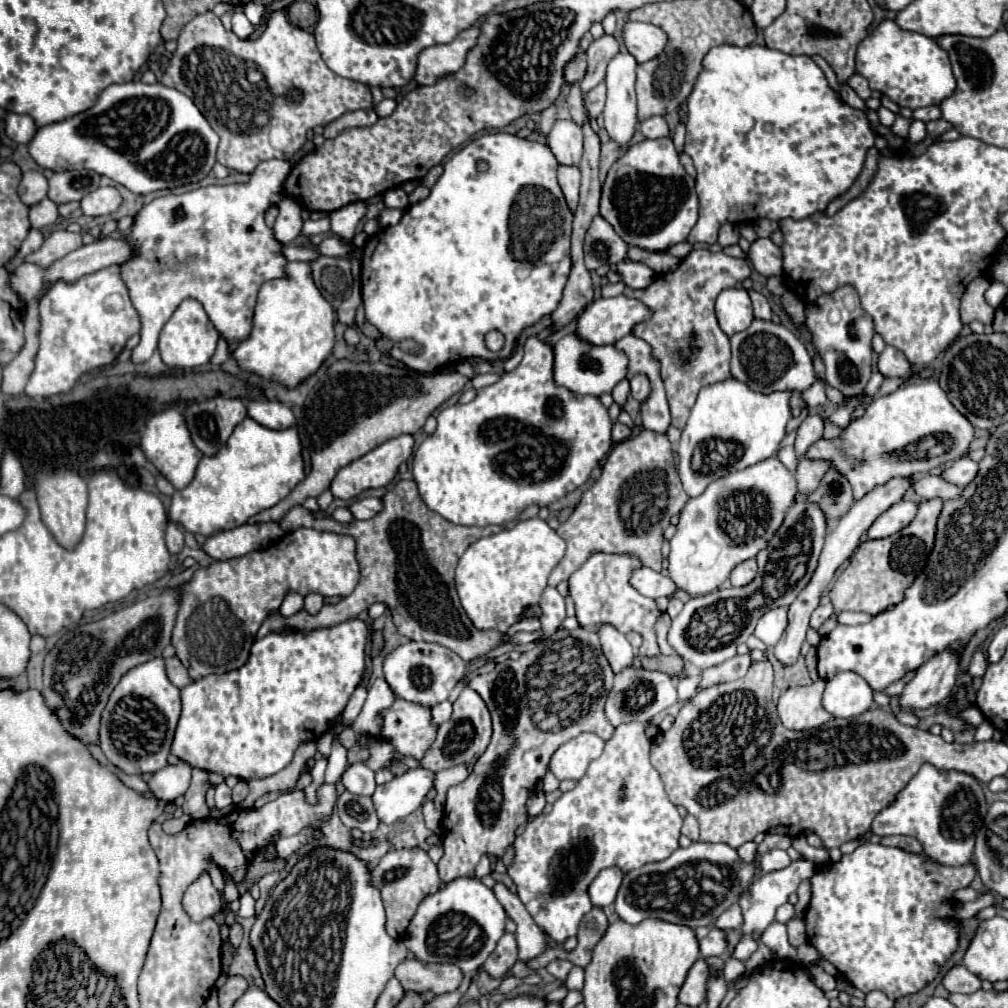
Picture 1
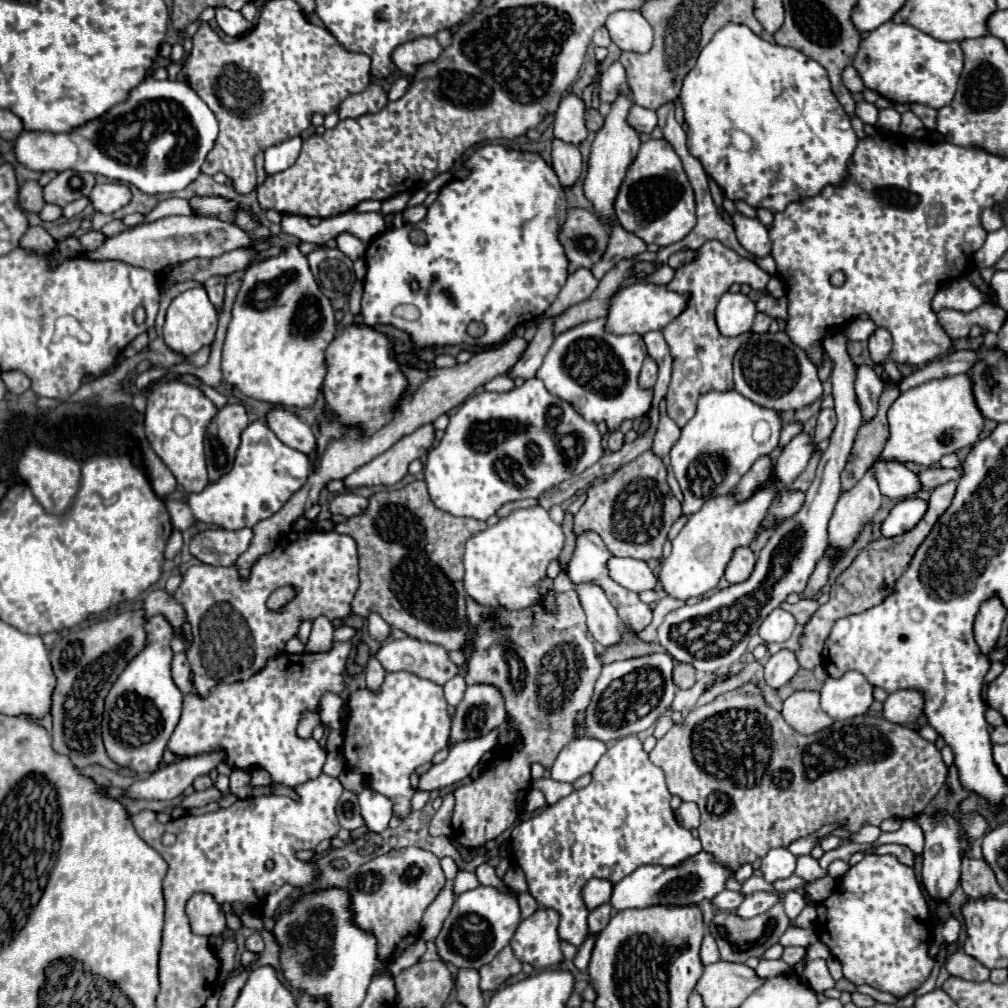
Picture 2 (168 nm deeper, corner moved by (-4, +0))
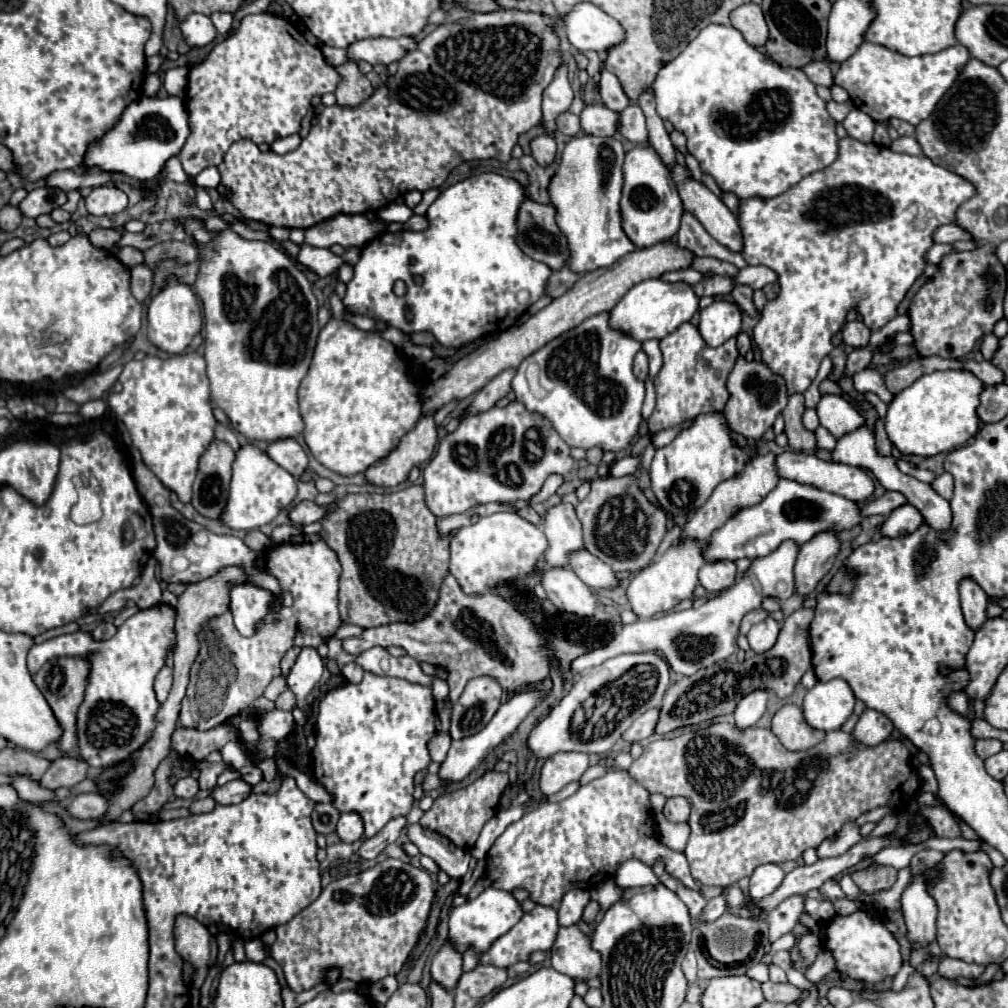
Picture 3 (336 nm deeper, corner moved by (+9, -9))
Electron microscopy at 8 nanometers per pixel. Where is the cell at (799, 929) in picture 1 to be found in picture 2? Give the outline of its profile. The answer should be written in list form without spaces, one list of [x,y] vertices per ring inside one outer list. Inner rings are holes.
[[[786,947],[784,949],[784,955],[782,955],[782,961],[786,961],[790,967],[794,967],[796,963],[802,961],[806,949],[804,947]]]

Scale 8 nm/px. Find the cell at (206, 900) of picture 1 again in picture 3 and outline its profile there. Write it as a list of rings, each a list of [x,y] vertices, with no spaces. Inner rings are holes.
[[[179,916],[175,922],[175,950],[177,954],[193,964],[195,976],[193,986],[201,988],[209,968],[215,964],[217,944],[209,930],[191,916]]]

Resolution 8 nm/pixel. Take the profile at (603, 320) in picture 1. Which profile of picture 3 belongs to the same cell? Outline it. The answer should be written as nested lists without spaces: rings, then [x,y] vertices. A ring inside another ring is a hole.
[[[651,278],[635,284],[611,310],[611,326],[619,328],[639,342],[651,338],[665,338],[675,332],[683,322],[689,322],[699,308],[699,296],[693,292],[691,284],[685,282],[663,282],[661,278]]]

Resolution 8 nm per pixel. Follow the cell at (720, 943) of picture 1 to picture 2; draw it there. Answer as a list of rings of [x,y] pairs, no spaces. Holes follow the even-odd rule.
[[[710,933],[704,935],[704,941],[702,941],[702,951],[700,951],[700,959],[704,965],[710,965],[710,963],[716,963],[720,961],[720,951],[716,947],[716,941],[712,939]]]

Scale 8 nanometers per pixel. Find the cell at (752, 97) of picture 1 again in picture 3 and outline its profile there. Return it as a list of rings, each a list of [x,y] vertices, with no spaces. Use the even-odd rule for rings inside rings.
[[[709,24],[707,28],[703,28],[699,32],[699,36],[695,40],[691,40],[691,44],[687,44],[687,48],[671,62],[667,62],[655,76],[653,82],[653,94],[655,94],[655,104],[657,104],[657,114],[663,120],[669,120],[675,130],[683,132],[687,136],[687,150],[699,160],[701,170],[711,174],[715,178],[715,182],[719,184],[721,190],[729,190],[735,192],[739,198],[751,198],[751,196],[761,196],[761,198],[773,198],[783,194],[787,188],[791,188],[793,184],[797,184],[801,178],[809,176],[811,172],[823,170],[825,166],[829,166],[835,158],[837,158],[837,134],[835,134],[835,120],[827,114],[825,110],[825,102],[817,96],[815,92],[815,84],[811,80],[807,80],[807,76],[799,70],[799,68],[787,68],[783,70],[775,60],[771,60],[769,56],[761,54],[757,48],[753,48],[751,44],[745,42],[743,34],[739,30],[735,30],[733,26],[723,26],[723,24]],[[727,120],[735,120],[739,124],[731,124],[733,132],[727,132]]]

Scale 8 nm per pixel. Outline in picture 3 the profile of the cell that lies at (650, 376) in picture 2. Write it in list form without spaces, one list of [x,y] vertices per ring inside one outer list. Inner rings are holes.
[[[643,350],[637,352],[637,356],[635,356],[635,368],[633,370],[635,370],[635,376],[639,380],[647,378],[647,354]]]

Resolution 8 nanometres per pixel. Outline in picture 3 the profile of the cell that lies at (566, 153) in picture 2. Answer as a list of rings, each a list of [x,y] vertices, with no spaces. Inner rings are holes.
[[[539,134],[537,138],[531,140],[529,146],[531,146],[531,156],[537,160],[537,164],[547,166],[555,160],[557,146],[555,146],[555,140],[551,134]]]

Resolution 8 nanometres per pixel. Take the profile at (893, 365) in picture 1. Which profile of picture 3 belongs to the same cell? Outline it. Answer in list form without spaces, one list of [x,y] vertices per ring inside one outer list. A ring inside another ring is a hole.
[[[853,320],[853,322],[843,322],[841,326],[841,336],[843,342],[853,346],[853,348],[863,348],[869,344],[869,334],[871,330],[861,322],[861,320]]]

